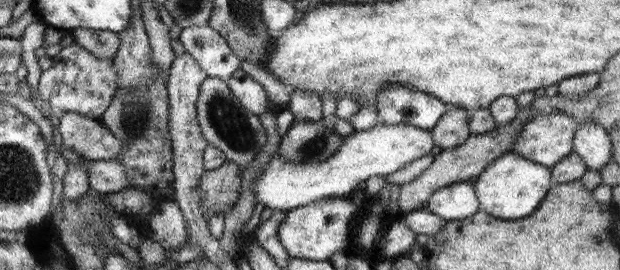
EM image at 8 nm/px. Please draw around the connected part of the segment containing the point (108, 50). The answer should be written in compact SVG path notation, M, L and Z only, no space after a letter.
M86 28L73 29L70 33L80 47L87 49L98 59L114 57L120 47L119 33Z

